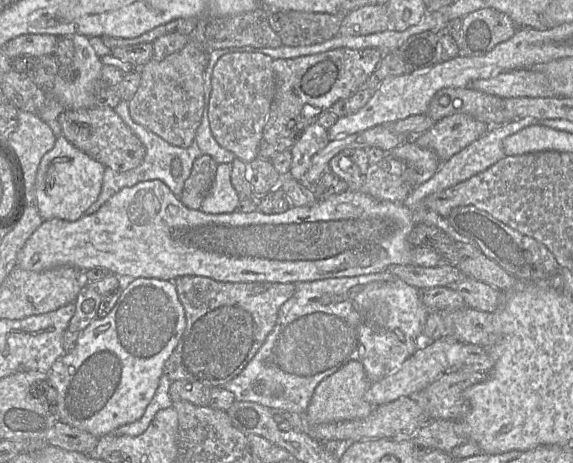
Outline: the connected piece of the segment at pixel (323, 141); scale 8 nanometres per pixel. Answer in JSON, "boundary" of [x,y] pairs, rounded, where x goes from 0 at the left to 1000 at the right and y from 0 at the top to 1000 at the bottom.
{"boundary":[[[553,263],[538,272],[513,315],[504,322],[510,330],[504,378],[518,391],[529,391],[546,337],[565,322],[574,307],[571,279]]]}

